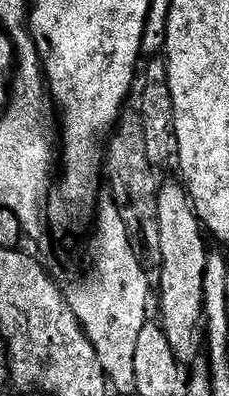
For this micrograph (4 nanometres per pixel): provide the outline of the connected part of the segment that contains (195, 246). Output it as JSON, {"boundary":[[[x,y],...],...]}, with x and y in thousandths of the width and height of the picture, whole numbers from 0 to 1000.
{"boundary":[[[716,457],[694,472],[686,495],[686,576],[703,576],[703,672],[686,684],[694,699],[694,803],[690,821],[712,828],[712,846],[738,869],[738,879],[764,891],[786,917],[830,917],[852,902],[860,884],[860,854],[852,828],[891,811],[886,783],[886,707],[895,702],[900,657],[908,634],[895,631],[886,601],[891,583],[878,578],[869,548],[852,540],[852,523],[834,518],[834,495],[817,487],[812,470],[795,457]]]}

